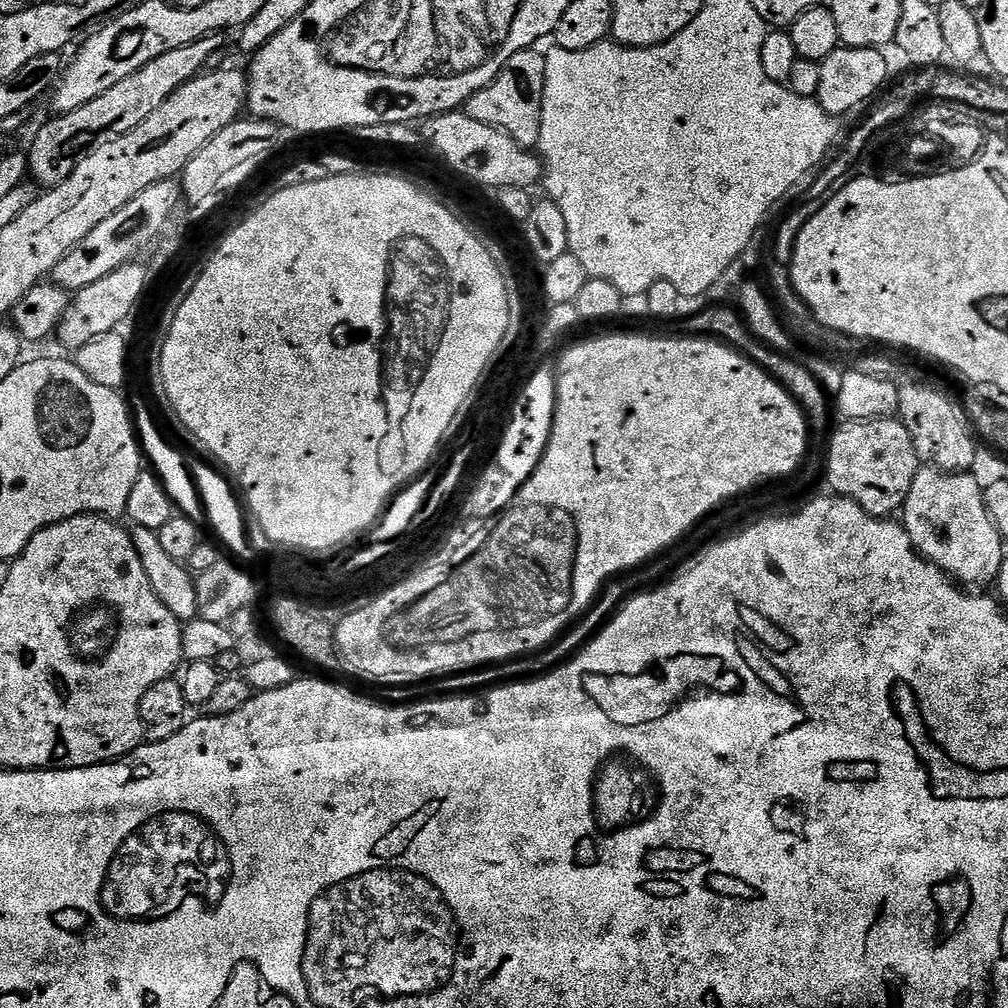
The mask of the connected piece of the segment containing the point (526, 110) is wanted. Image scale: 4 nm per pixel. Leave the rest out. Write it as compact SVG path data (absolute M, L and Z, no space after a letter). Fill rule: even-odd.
M535 47L522 50L498 70L498 74L478 94L468 99L466 111L474 122L486 122L502 130L523 148L532 150L540 143L542 130L542 98L546 86L546 55Z

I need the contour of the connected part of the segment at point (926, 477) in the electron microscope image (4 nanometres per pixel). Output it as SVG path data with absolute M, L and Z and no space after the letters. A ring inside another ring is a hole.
M931 466L921 467L904 503L902 523L910 534L912 547L961 585L991 585L1006 559L1006 540L984 504L984 488L968 472L942 472Z

